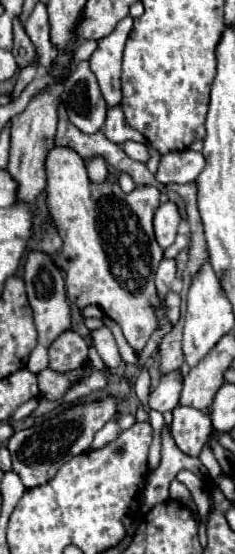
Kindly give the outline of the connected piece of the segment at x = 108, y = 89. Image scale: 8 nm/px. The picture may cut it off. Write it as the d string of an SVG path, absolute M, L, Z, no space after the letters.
M125 16L111 34L97 40L97 50L91 54L89 64L93 74L99 80L101 92L107 100L107 106L117 106L122 100L121 76L122 57L125 43L133 26L133 18Z

